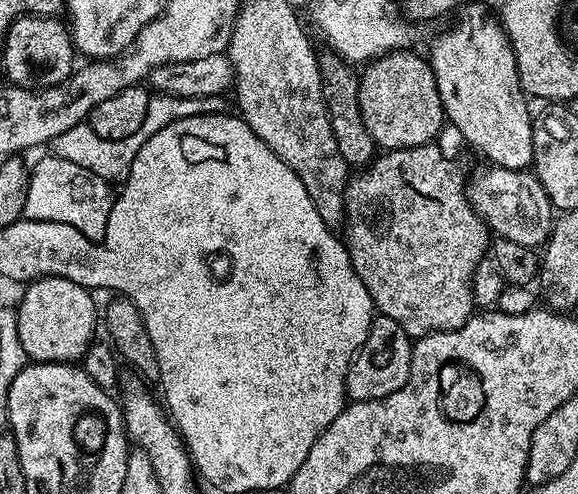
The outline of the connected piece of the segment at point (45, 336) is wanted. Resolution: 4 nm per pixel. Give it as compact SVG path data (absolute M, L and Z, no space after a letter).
M39 278L36 282L28 283L24 287L25 295L21 298L21 303L16 303L17 323L19 324L19 341L23 343L23 352L30 363L35 362L63 362L66 364L80 363L81 357L87 352L87 348L93 345L95 335L93 333L99 330L99 306L93 303L94 295L88 290L84 290L79 284L75 284L70 278Z

